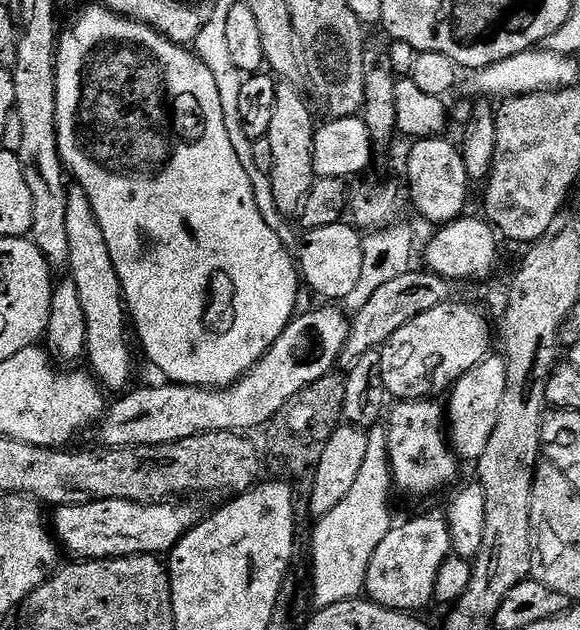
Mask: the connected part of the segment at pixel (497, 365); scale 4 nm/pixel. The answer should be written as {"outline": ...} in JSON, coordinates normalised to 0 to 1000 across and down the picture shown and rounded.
{"outline":[[[845,562],[817,587],[803,587],[788,610],[781,610],[769,640],[769,684],[776,710],[795,732],[819,733],[831,727],[838,706],[845,703],[845,689],[852,689],[852,676],[859,676],[859,651],[866,651],[866,632],[872,632],[872,610],[876,600],[876,578],[867,563]]]}

